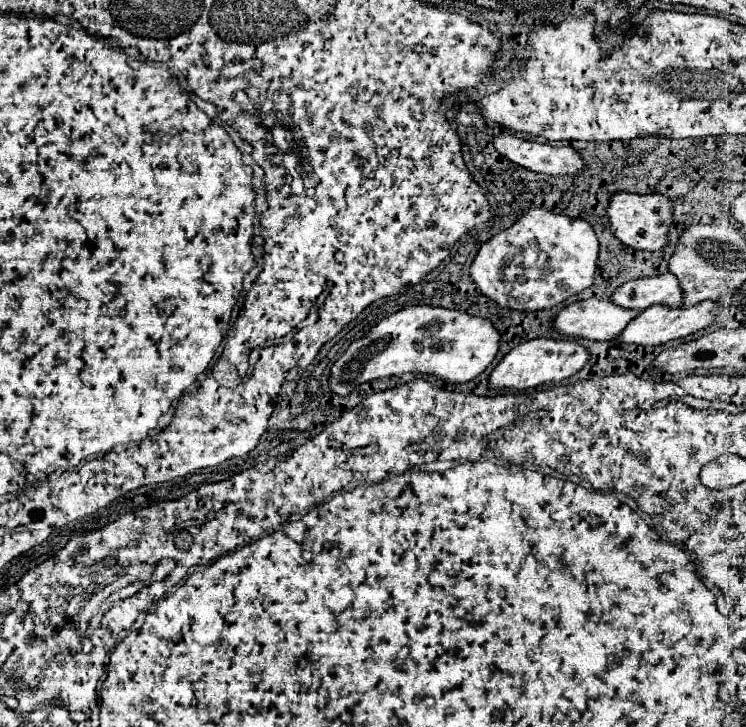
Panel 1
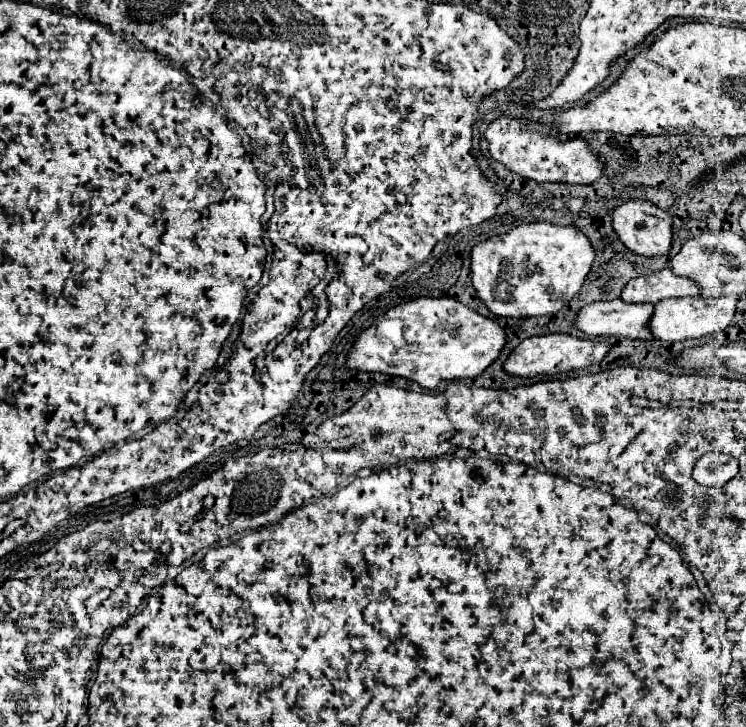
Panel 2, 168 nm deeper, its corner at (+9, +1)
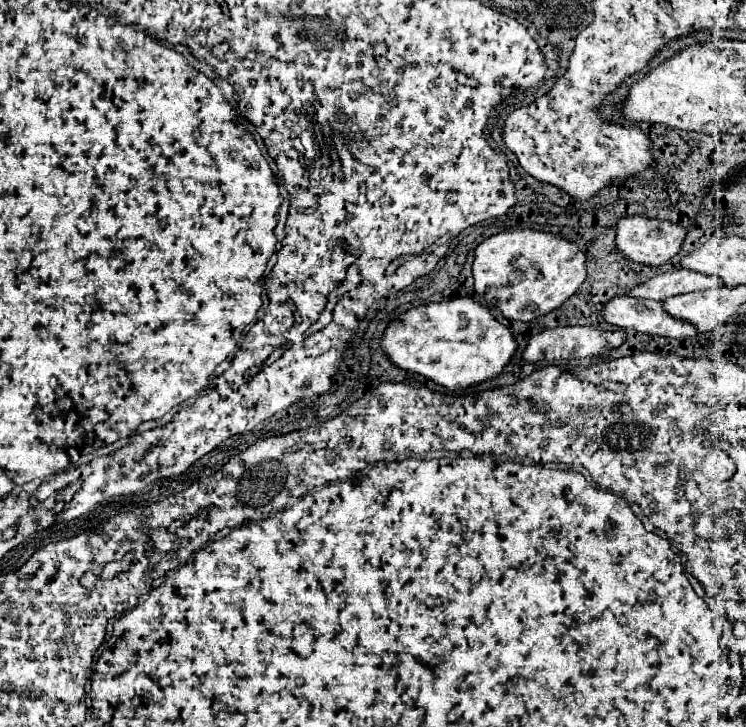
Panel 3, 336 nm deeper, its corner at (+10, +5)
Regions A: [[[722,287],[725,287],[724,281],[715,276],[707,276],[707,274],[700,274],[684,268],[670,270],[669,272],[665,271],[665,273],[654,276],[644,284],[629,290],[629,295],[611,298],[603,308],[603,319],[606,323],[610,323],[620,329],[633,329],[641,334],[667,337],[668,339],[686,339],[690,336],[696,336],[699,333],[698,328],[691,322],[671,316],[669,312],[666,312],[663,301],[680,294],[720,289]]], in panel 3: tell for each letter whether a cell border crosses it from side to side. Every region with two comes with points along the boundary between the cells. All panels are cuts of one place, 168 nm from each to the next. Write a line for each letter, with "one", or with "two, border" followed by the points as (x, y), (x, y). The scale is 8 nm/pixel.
A: two, border (629, 295), (646, 300), (662, 301)

